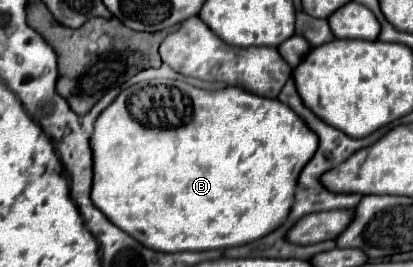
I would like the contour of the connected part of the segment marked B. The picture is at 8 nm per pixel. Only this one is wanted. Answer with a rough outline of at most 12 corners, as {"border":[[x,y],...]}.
{"border":[[177,79],[95,121],[91,199],[155,251],[287,221],[317,139]]}

